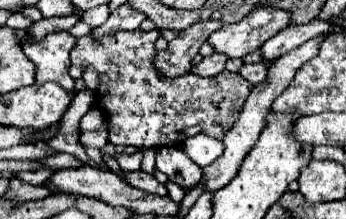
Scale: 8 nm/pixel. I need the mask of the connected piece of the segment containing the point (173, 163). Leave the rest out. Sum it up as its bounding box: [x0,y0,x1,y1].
[156,146,202,186]

